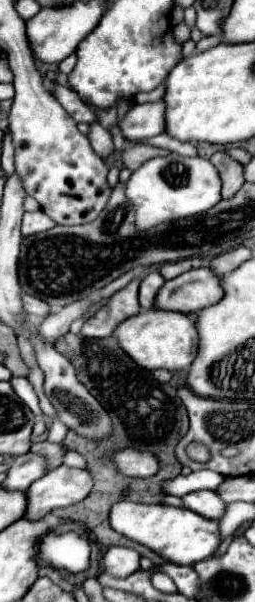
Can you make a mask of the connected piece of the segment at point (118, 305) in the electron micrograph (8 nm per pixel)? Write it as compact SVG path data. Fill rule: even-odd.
M133 279L125 289L117 291L95 315L91 315L85 321L81 335L93 337L93 339L111 337L119 323L123 323L125 319L129 319L141 311L137 293L139 293L139 279Z

